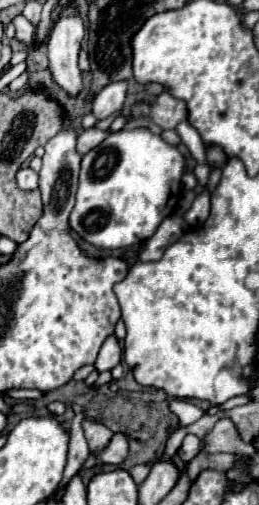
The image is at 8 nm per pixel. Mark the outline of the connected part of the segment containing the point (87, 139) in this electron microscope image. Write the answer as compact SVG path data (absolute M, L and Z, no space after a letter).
M97 128L83 130L81 136L77 138L77 152L83 156L83 154L87 154L89 150L93 150L95 146L99 146L105 138L107 138L107 132L105 132L105 130L97 130Z

